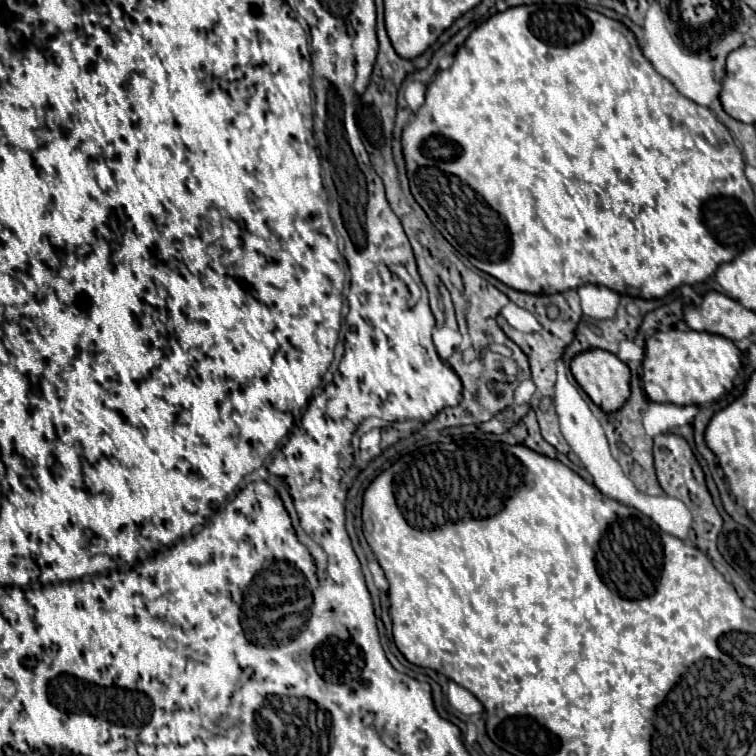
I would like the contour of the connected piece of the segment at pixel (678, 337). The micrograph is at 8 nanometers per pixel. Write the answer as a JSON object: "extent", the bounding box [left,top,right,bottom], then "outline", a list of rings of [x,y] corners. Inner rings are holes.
{"extent":[643,327,743,406],"outline":[[[677,327],[658,330],[657,334],[647,338],[645,344],[645,360],[643,360],[643,390],[653,402],[671,402],[677,406],[687,404],[709,404],[719,400],[725,392],[733,388],[733,380],[737,378],[743,366],[743,352],[727,338],[709,334],[709,332],[681,332]]]}

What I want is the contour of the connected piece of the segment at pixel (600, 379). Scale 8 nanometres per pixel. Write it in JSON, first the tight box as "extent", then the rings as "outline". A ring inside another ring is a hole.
{"extent":[571,350,631,412],"outline":[[[587,350],[575,356],[571,362],[571,372],[583,392],[605,412],[617,412],[631,396],[631,370],[625,362],[621,362],[615,354],[607,350]]]}

